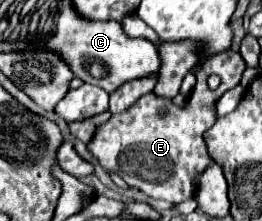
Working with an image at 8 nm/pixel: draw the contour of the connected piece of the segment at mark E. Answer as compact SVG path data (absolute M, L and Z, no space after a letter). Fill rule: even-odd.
M224 51L210 57L198 71L196 84L186 99L184 107L174 105L168 97L158 97L156 93L142 95L130 109L112 115L106 123L102 123L92 141L88 143L88 151L98 159L106 173L138 173L138 177L130 183L130 187L140 189L152 199L164 199L172 205L182 203L194 197L194 183L212 163L208 149L204 147L204 131L208 131L216 123L216 101L232 87L236 87L246 69L246 61L236 51ZM210 73L220 75L218 89L210 89L206 85L206 77ZM158 109L166 109L166 117L158 117Z

